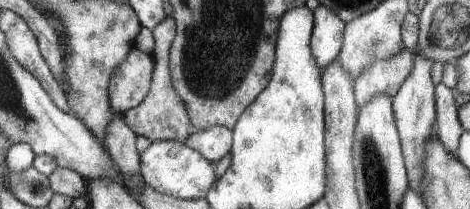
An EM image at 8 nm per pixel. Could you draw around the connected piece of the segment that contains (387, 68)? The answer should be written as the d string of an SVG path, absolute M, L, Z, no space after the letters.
M402 49L390 59L378 59L370 67L366 67L358 79L353 79L356 100L359 105L366 105L374 99L374 95L388 93L390 97L400 91L404 81L414 69L413 50Z

